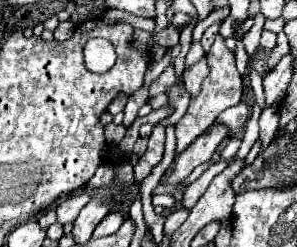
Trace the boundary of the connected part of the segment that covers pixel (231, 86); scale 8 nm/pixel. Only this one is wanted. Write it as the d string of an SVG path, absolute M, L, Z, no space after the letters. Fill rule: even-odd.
M216 36L216 42L212 44L212 48L210 48L210 52L206 54L206 58L208 58L210 74L208 74L206 80L202 82L200 94L190 100L188 112L186 112L186 114L182 116L182 120L178 120L178 124L176 124L176 138L178 138L176 154L182 152L188 144L192 144L192 140L196 140L206 128L210 128L210 126L214 124L214 120L218 118L220 112L224 112L224 110L230 108L230 106L236 106L236 104L240 102L240 96L242 96L242 76L240 76L238 70L236 70L234 52L224 46L224 38L222 38L222 36Z

